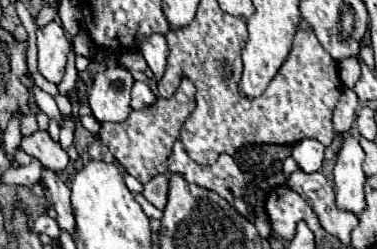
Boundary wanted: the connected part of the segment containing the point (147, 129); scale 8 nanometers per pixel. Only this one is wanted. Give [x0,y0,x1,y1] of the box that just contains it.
[100,76,196,184]

